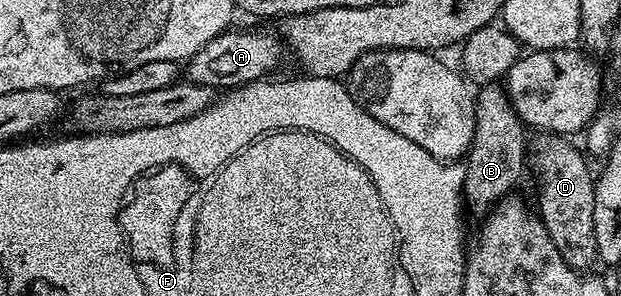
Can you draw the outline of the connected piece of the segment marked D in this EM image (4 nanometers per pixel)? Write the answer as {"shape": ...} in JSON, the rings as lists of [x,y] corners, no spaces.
{"shape":[[[538,137],[532,143],[532,171],[538,174],[538,208],[543,225],[548,229],[548,237],[552,237],[552,245],[560,249],[560,257],[568,261],[568,265],[575,271],[585,272],[593,263],[596,263],[596,233],[592,229],[592,209],[596,209],[596,193],[594,192],[595,172],[590,172],[586,164],[587,156],[581,150],[570,144],[571,140],[566,137]]]}

